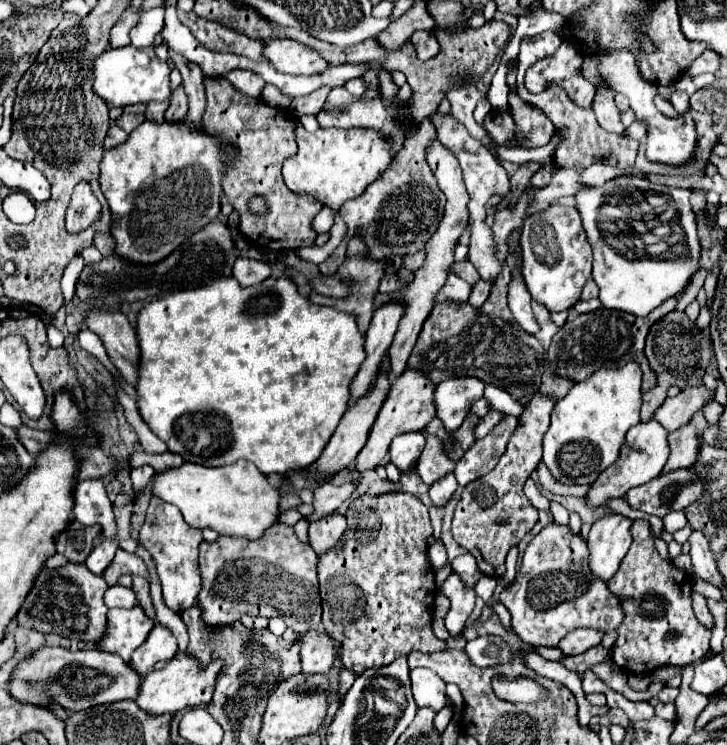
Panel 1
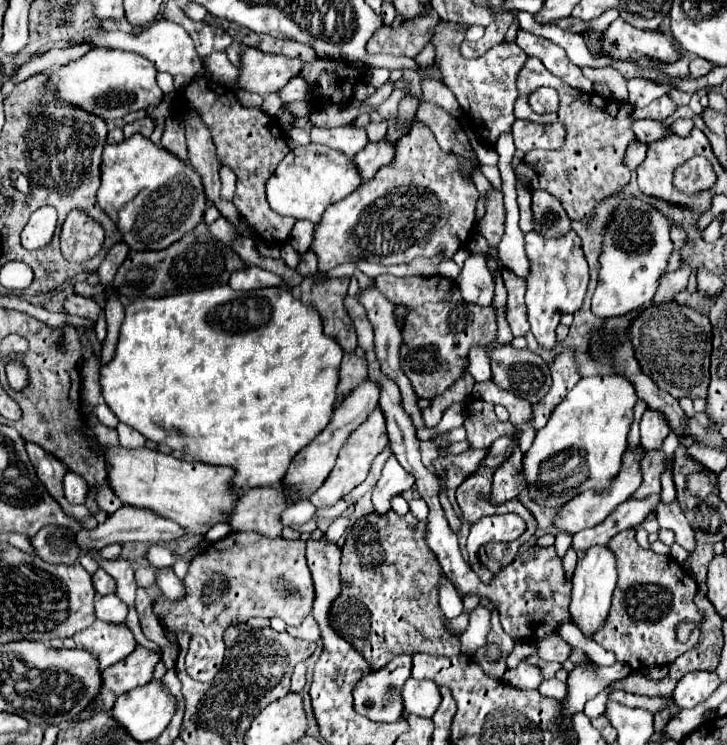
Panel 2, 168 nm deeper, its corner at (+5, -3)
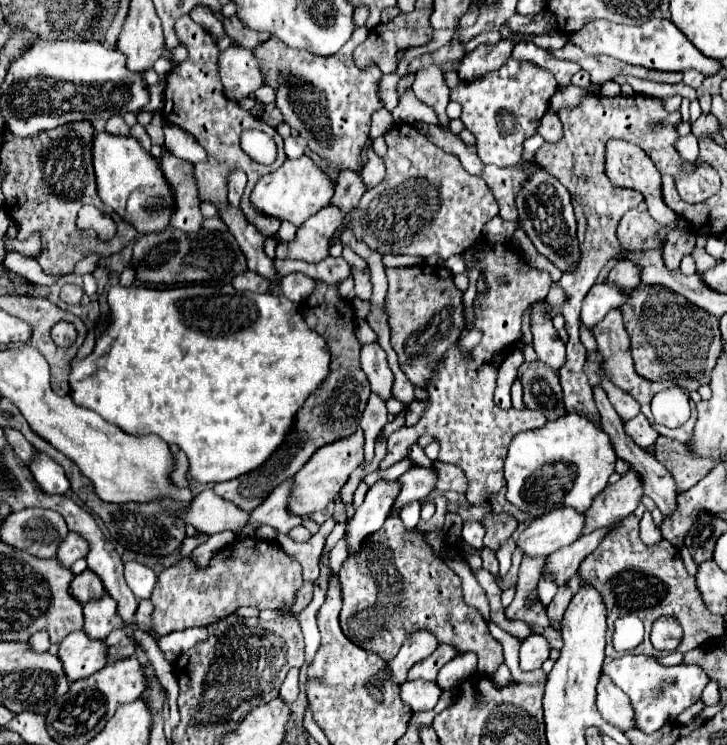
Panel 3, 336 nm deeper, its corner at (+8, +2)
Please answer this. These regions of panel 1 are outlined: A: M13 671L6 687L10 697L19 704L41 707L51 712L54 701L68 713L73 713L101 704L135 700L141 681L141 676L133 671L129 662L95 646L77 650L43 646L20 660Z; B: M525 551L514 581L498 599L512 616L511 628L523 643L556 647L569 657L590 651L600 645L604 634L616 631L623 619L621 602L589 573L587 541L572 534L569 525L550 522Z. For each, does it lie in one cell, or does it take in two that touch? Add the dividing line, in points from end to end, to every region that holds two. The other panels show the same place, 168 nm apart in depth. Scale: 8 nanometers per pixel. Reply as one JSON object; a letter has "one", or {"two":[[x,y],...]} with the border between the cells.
{"A":"one","B":{"two":[[603,634],[599,630],[594,630],[590,627],[576,628],[565,635],[554,646]]}}

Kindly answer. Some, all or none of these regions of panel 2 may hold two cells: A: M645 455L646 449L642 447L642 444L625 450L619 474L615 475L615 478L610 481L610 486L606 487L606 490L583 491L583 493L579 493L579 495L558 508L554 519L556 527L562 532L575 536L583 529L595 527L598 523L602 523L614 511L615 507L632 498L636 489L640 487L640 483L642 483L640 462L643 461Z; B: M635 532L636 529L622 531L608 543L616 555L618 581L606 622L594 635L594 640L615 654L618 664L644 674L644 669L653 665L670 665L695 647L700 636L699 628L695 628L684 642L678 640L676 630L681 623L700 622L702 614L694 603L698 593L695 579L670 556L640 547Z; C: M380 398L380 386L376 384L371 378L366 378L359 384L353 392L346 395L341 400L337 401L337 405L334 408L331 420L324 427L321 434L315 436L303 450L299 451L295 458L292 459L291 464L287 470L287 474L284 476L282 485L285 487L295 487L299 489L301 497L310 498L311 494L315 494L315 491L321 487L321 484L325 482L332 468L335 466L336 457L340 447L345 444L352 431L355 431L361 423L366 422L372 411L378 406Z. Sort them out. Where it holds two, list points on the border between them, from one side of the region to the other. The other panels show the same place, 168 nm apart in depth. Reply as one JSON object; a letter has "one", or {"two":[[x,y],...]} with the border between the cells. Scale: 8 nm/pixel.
{"A":"one","B":"one","C":"one"}

